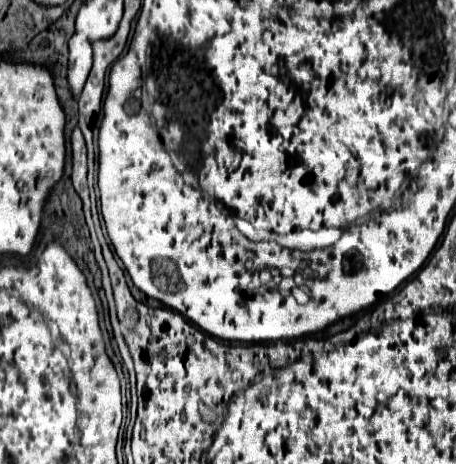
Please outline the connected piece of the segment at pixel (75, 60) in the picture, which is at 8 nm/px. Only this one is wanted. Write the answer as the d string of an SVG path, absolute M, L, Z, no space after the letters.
M75 34L69 40L69 66L67 66L67 82L73 98L79 98L89 76L89 70L91 70L91 44L87 42L87 38L79 38L79 34Z

